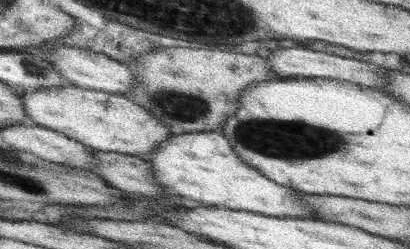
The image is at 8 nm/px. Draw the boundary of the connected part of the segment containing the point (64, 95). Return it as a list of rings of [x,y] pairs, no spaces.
[[[74,85],[36,91],[18,90],[24,102],[24,110],[36,126],[58,131],[95,150],[143,157],[154,153],[160,143],[173,135],[162,120],[158,120],[146,108],[132,102],[123,94]]]

